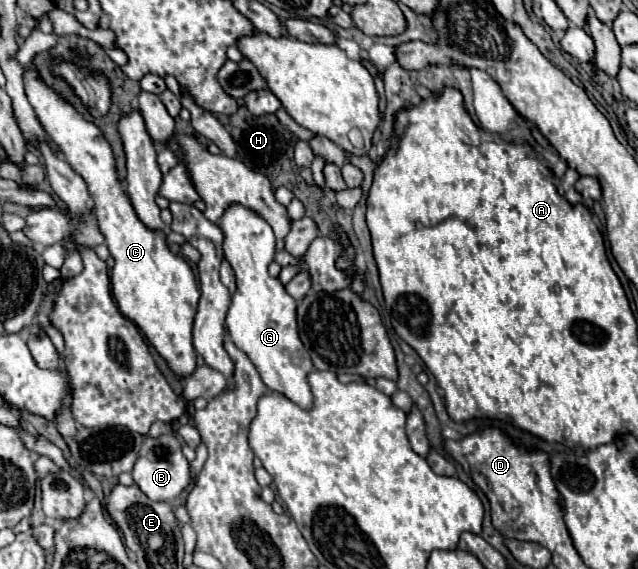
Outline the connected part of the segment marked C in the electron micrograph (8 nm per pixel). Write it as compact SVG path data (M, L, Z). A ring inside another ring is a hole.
M34 66L24 70L24 88L28 102L32 104L48 138L56 144L72 170L82 176L88 186L88 192L94 200L92 210L98 228L104 234L106 246L114 258L112 292L120 312L142 330L142 334L168 362L176 376L190 376L196 370L192 324L200 298L196 276L190 264L170 250L166 234L162 230L150 230L140 222L128 194L118 180L110 142L104 138L98 126L88 122L72 104L68 104L54 88L50 88L40 78L40 72Z

